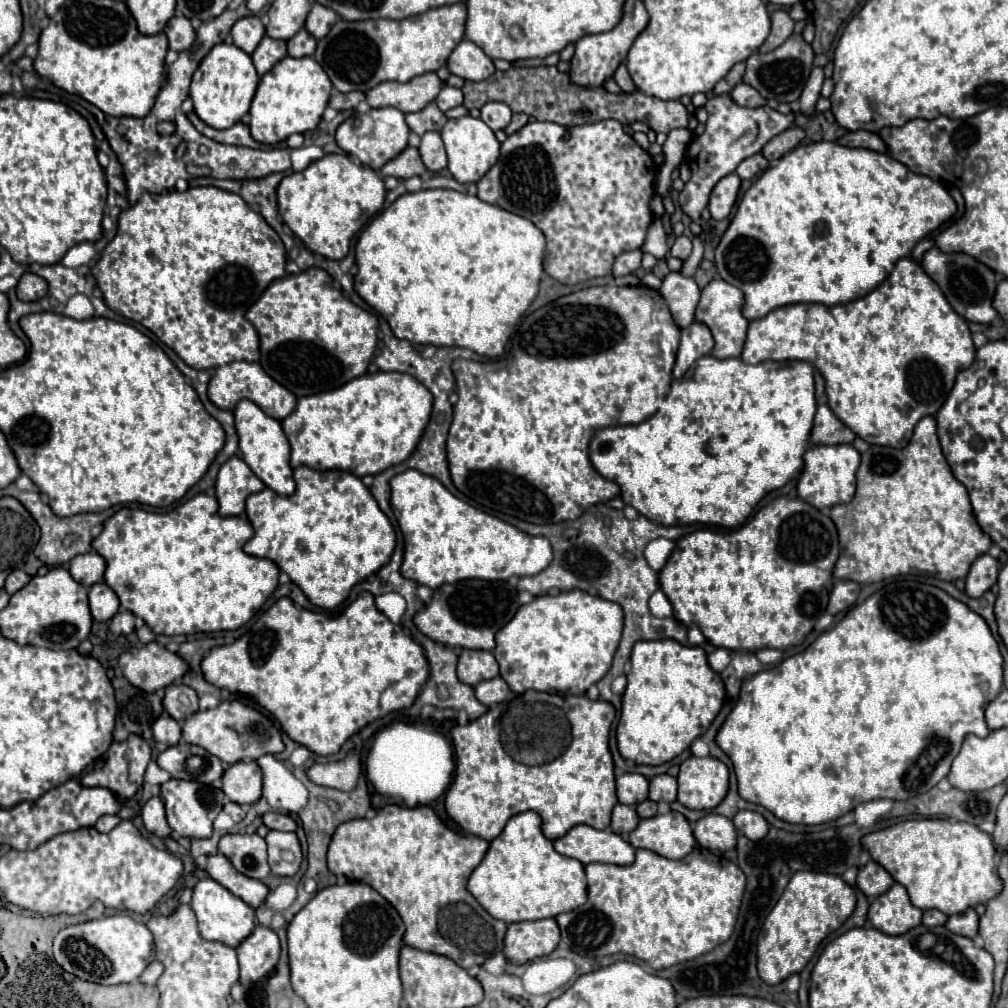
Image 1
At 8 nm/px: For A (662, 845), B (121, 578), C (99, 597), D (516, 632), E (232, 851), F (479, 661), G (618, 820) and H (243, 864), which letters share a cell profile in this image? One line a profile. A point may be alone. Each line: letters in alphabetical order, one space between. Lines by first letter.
A
B
C
D
E H
F
G

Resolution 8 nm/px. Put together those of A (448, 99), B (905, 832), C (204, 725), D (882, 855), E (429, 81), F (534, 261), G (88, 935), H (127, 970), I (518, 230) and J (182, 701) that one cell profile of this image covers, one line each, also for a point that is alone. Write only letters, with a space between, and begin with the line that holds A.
A
B D
C
E
F I
G H
J

